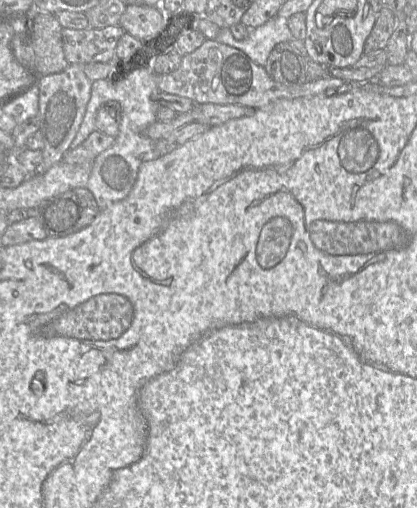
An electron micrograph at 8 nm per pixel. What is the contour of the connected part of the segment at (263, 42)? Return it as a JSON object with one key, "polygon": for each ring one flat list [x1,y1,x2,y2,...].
{"polygon":[[276,16,264,25,250,29,248,38,242,41,236,40,230,29,221,29,215,40,239,49,253,62,264,67,273,48,293,38,287,20]]}

